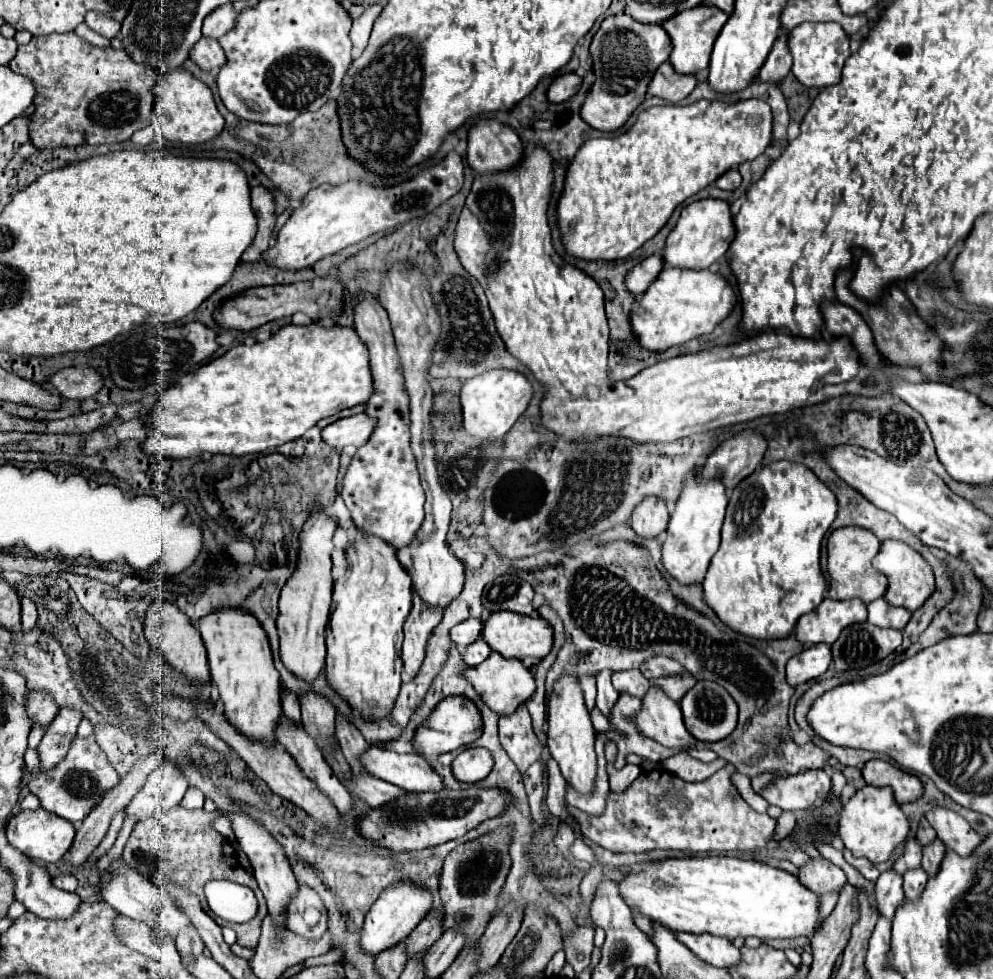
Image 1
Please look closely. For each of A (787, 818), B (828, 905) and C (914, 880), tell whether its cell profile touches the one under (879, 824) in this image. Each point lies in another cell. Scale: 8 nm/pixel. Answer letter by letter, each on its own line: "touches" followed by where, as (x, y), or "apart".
A: apart
B: apart
C: apart

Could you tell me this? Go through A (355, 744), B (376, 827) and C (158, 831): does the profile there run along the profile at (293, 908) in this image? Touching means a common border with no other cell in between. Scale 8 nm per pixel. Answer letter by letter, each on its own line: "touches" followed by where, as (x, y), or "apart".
A: apart
B: apart
C: apart

